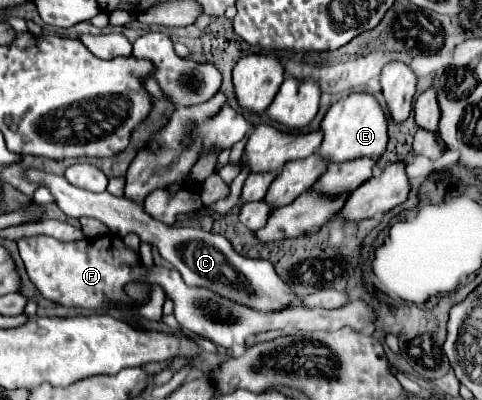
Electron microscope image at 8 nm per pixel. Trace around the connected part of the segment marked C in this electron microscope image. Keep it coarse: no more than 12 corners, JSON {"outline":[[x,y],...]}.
{"outline":[[26,169],[68,217],[158,247],[188,285],[258,311],[294,303],[274,265],[124,197]]}

